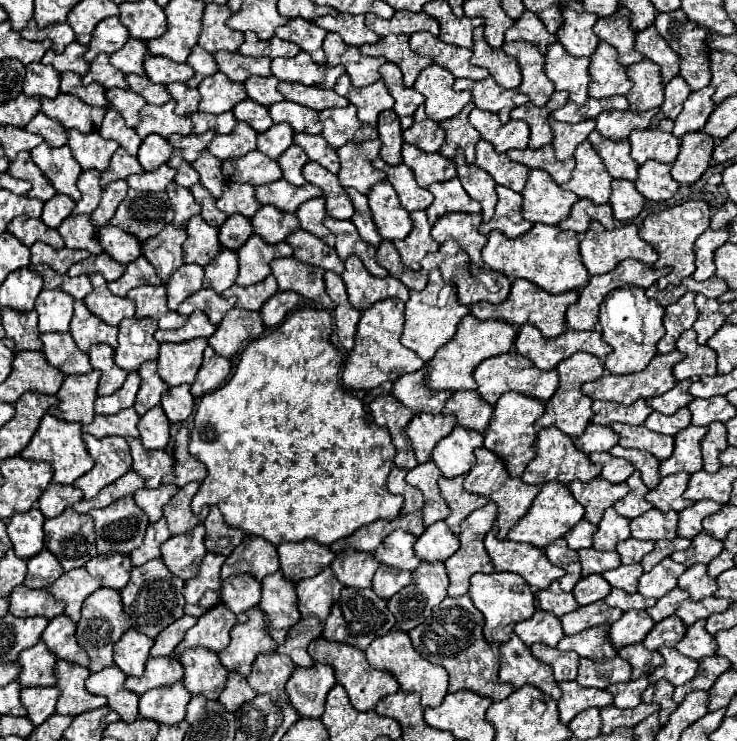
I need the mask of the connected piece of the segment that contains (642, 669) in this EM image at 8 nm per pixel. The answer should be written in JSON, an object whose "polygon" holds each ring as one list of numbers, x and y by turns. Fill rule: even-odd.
{"polygon":[[628,644,626,648,620,648,618,654,632,664,632,678,650,674,656,666,662,664,662,656,658,652,644,648,642,644]]}

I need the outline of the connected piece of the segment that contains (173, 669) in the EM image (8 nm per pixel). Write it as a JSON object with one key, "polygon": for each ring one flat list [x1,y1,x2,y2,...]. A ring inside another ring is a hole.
{"polygon":[[150,658,146,662,146,670,140,678,136,676,128,676,126,678,126,688,136,692,136,694,144,694,150,688,158,688,158,686,170,686,178,680,182,680,184,672,182,672,182,664,178,658]]}

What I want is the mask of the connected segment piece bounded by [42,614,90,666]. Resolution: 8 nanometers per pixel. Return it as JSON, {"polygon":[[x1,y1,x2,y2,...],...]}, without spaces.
{"polygon":[[60,614,54,620,50,620,48,628,42,634,42,640,60,660,76,662,82,666,90,664,90,658,76,642,76,622,72,622,70,616]]}

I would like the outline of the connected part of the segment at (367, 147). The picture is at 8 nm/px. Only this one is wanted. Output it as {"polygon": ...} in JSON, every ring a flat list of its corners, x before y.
{"polygon":[[380,140,368,142,350,142,336,150,340,158,338,182,344,188,354,188,360,194,368,194,370,186,386,180,386,174,372,166,372,160,380,152]]}

